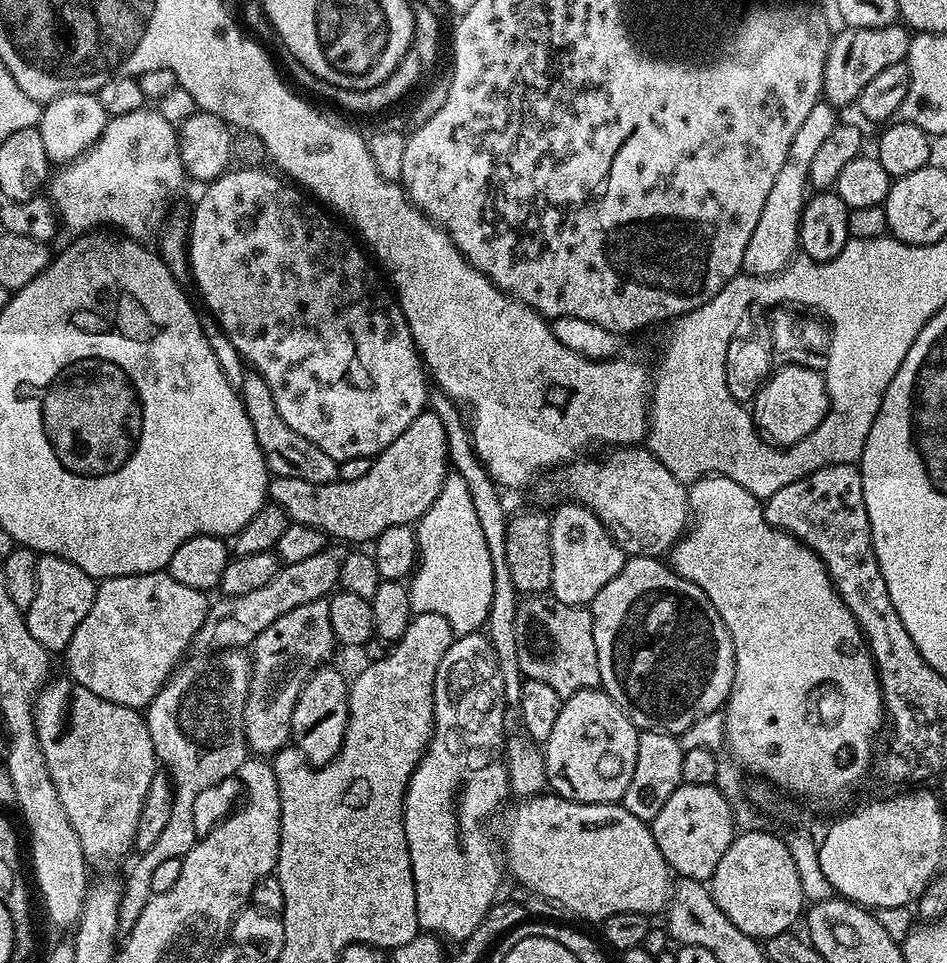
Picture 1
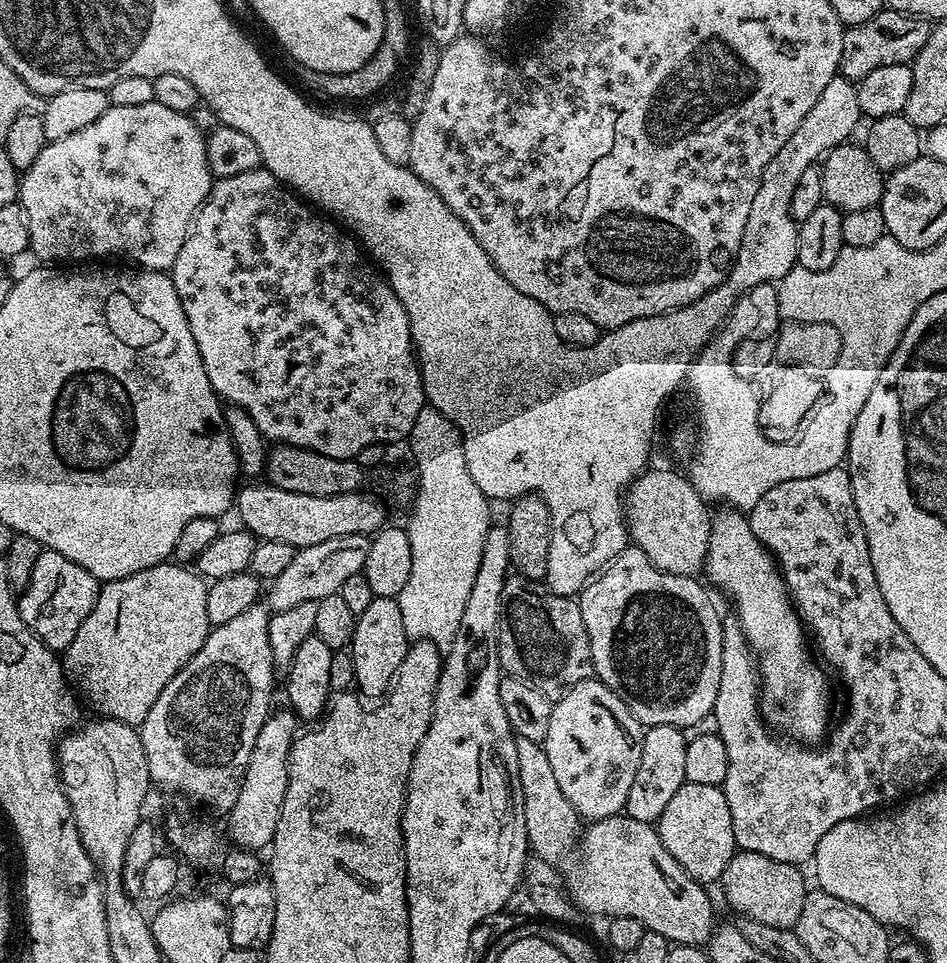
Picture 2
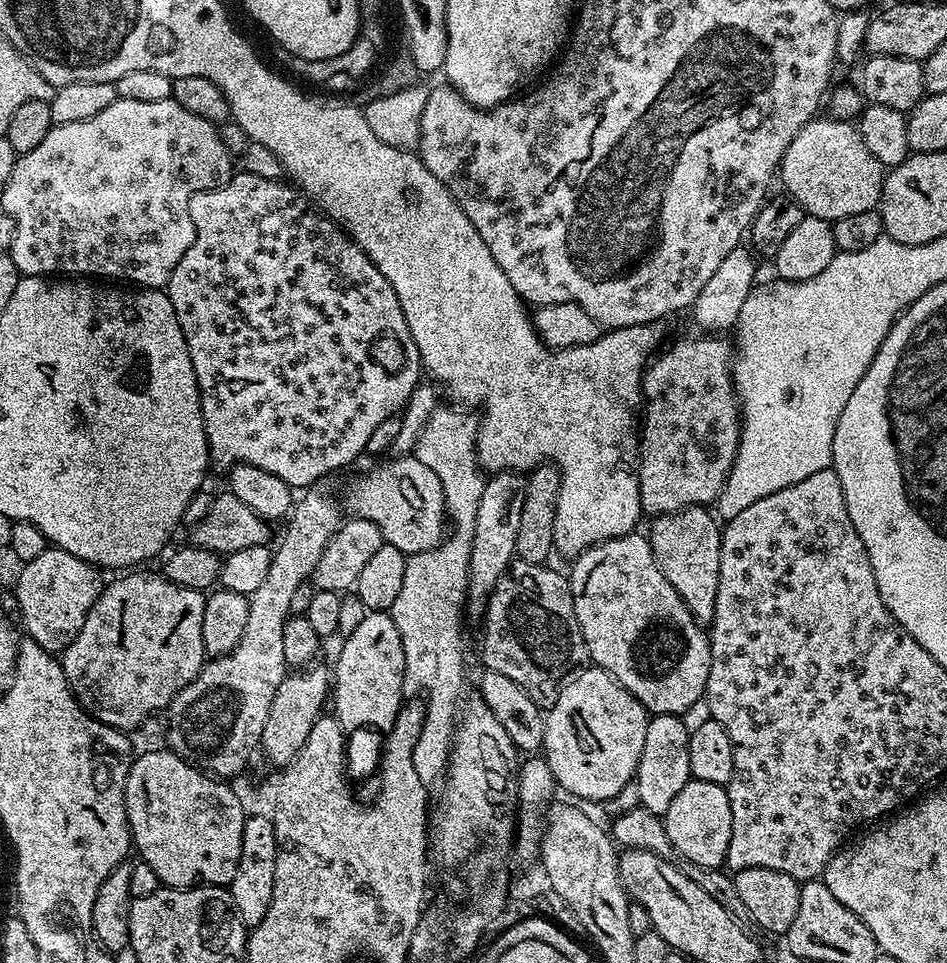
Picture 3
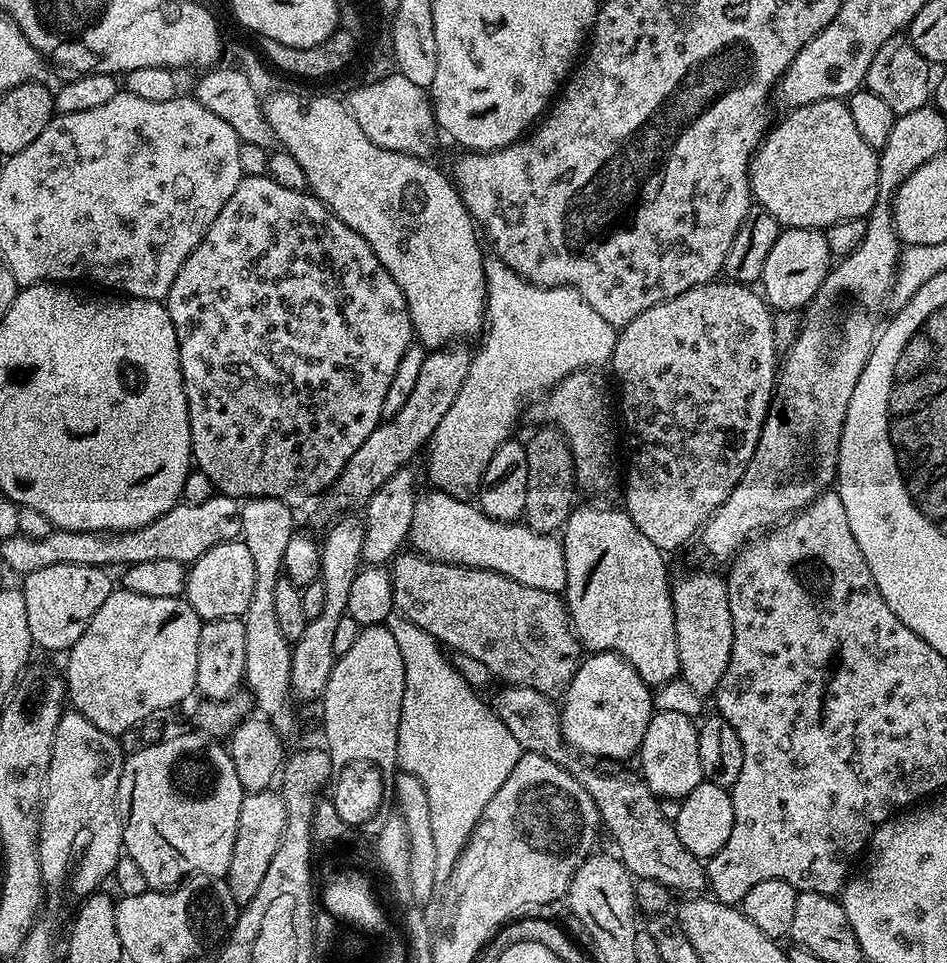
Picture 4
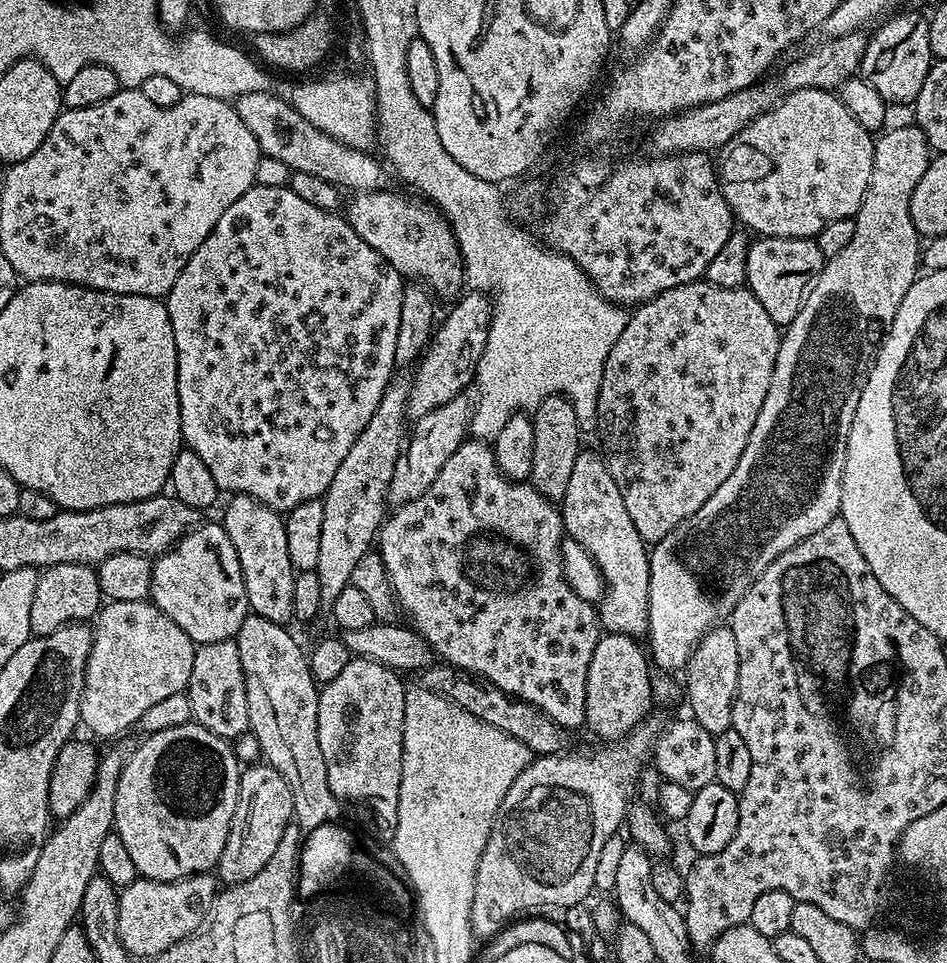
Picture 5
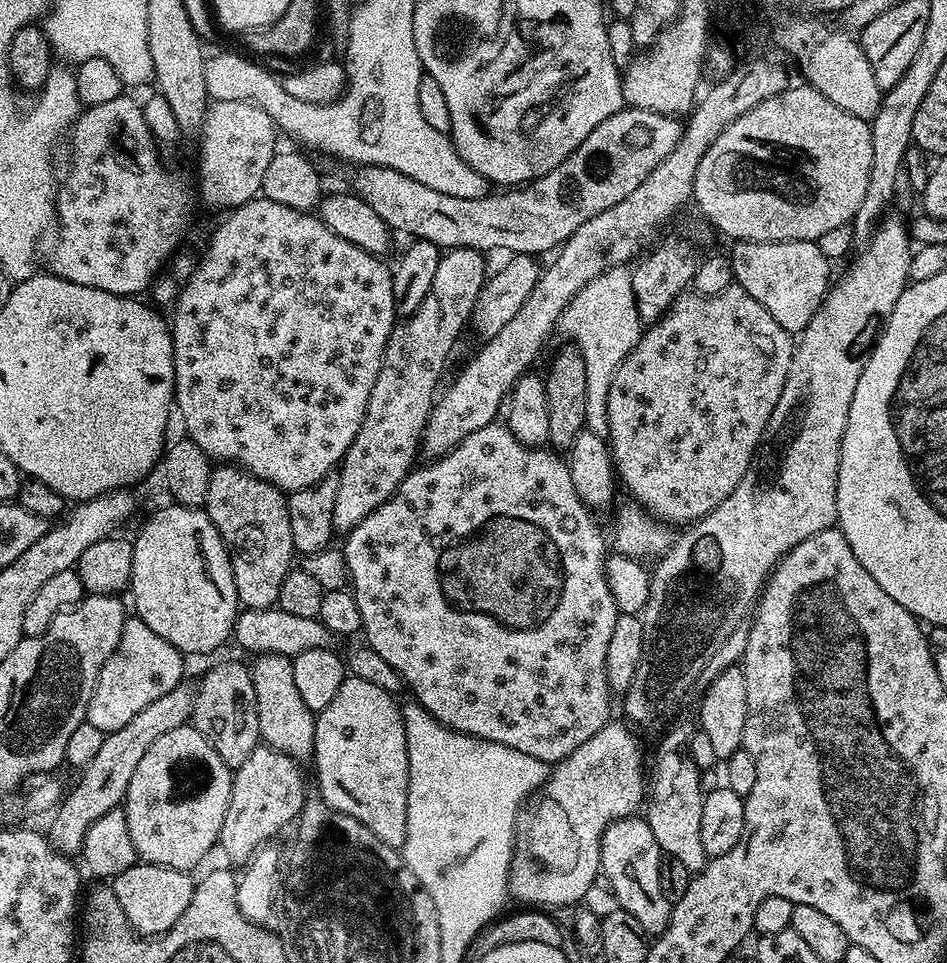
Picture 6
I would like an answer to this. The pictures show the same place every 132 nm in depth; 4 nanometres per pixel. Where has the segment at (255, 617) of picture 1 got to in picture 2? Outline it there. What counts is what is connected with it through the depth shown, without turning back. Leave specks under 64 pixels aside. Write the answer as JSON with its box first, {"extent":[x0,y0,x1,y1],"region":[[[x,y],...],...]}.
{"extent":[267,534,370,612],"region":[[[342,534],[342,538],[326,538],[326,542],[318,542],[318,546],[297,550],[294,558],[290,558],[290,566],[267,585],[267,607],[272,612],[281,612],[290,610],[290,606],[298,606],[298,602],[318,601],[339,592],[342,582],[363,572],[369,551],[370,539],[362,534]]]}

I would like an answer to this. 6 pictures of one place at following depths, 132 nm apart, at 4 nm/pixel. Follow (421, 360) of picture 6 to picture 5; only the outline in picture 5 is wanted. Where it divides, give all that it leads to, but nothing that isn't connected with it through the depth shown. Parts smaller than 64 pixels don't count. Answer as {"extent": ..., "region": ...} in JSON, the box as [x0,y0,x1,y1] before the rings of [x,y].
{"extent":[315,378,410,610],"region":[[[393,378],[386,386],[382,400],[378,402],[378,410],[374,410],[370,422],[366,422],[366,430],[362,430],[362,434],[354,438],[354,446],[350,446],[346,458],[342,458],[342,466],[338,466],[338,471],[334,474],[334,482],[330,482],[330,486],[323,494],[322,539],[315,572],[318,574],[318,582],[322,582],[322,609],[324,610],[330,610],[334,602],[338,602],[338,594],[342,594],[342,590],[346,590],[351,585],[354,566],[358,566],[362,554],[369,552],[377,543],[380,526],[386,519],[384,508],[386,509],[390,478],[394,478],[394,466],[406,443],[406,425],[410,420],[409,387],[409,381],[400,380],[400,378]]]}

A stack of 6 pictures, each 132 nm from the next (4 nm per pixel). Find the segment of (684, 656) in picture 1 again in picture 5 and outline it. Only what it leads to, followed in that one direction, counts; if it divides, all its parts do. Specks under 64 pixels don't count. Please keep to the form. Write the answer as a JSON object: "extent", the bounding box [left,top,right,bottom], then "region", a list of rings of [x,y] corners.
{"extent":[562,450,650,637],"region":[[[581,450],[578,458],[574,458],[574,471],[570,473],[570,482],[566,485],[562,501],[562,515],[565,533],[589,552],[604,578],[604,596],[598,603],[601,629],[605,633],[647,637],[650,548],[638,530],[634,530],[634,522],[626,511],[626,502],[622,502],[618,485],[599,451]]]}

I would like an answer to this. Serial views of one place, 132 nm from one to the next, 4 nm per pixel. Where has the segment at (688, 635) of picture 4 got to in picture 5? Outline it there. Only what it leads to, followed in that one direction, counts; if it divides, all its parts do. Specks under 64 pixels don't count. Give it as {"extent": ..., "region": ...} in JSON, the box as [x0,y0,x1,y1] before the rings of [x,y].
{"extent":[683,627,738,737],"region":[[[731,627],[711,628],[697,642],[683,676],[684,684],[688,687],[688,708],[692,711],[689,712],[691,719],[697,720],[702,730],[706,730],[714,737],[732,727],[732,703],[738,690],[738,642],[734,642]]]}

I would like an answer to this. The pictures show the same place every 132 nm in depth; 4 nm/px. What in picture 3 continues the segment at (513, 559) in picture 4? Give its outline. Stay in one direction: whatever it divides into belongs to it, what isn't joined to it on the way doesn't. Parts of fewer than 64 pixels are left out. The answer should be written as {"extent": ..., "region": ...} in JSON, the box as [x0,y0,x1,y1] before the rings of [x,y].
{"extent":[342,454,448,557],"region":[[[400,454],[395,458],[397,460],[385,459],[380,462],[385,462],[385,464],[380,464],[377,468],[372,468],[369,472],[354,477],[344,488],[342,508],[353,520],[374,522],[374,526],[378,526],[384,542],[402,550],[405,557],[409,557],[436,548],[444,538],[448,524],[445,495],[442,493],[442,482],[439,481],[438,474],[423,465],[422,462],[418,462],[415,454]]]}

